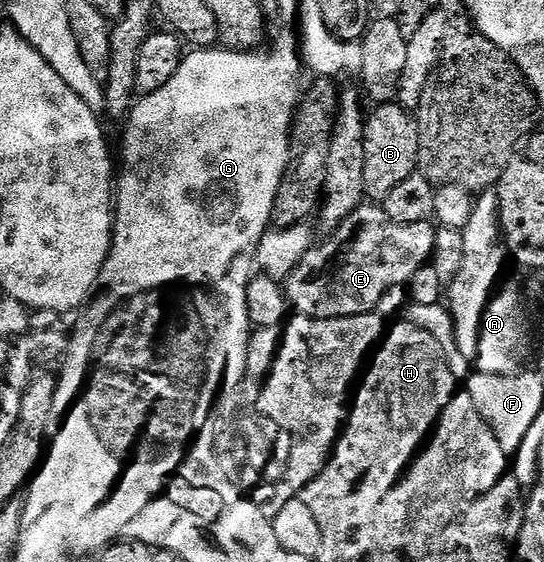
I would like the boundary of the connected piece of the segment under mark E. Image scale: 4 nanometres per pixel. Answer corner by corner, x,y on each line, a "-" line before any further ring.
381,205
357,207
318,247
310,246
303,261
283,280
288,306
312,319
373,313
387,289
412,284
419,268
432,260
437,232
432,222
403,225
391,221

